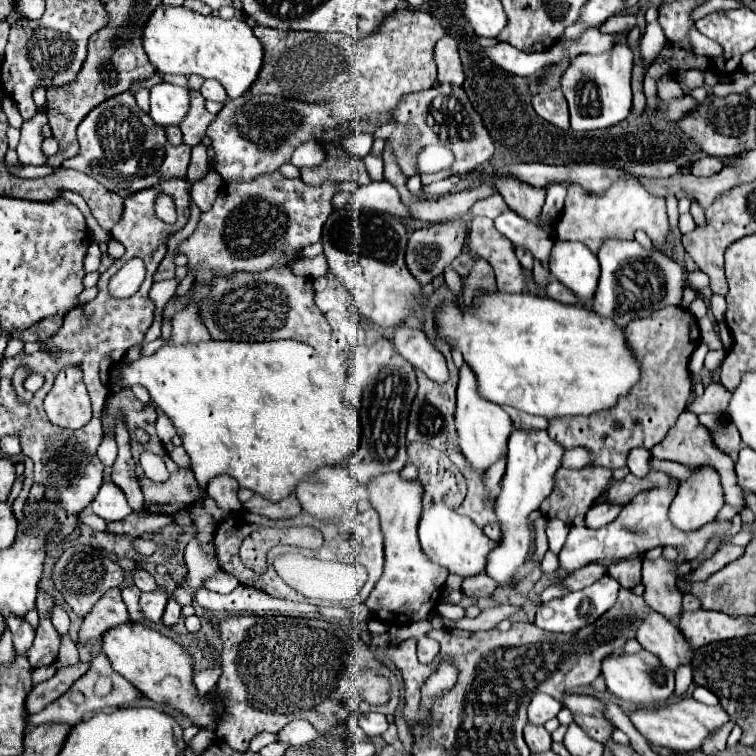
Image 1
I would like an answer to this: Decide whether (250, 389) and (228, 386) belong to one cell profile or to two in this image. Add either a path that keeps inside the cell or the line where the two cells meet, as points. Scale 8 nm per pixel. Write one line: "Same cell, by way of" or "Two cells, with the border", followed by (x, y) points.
Same cell, by way of (239, 389)

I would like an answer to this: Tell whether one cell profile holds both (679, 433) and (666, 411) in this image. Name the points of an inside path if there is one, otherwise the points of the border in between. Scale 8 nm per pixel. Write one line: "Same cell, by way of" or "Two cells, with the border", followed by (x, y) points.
Two cells, with the border (651, 450), (664, 440), (668, 430), (672, 428), (676, 420), (682, 415), (682, 412), (685, 411)

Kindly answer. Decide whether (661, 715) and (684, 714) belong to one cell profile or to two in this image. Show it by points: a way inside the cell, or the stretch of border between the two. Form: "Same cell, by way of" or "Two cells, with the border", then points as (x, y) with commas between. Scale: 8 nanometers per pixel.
Same cell, by way of (672, 715)

